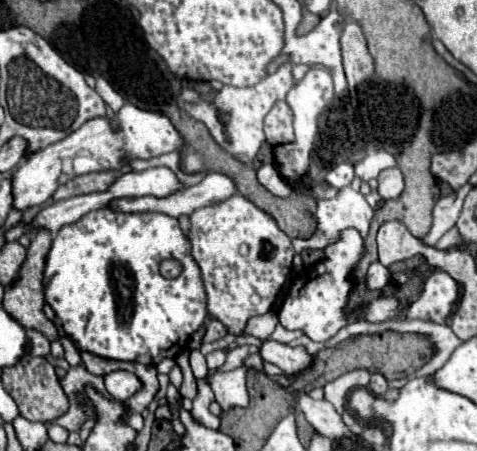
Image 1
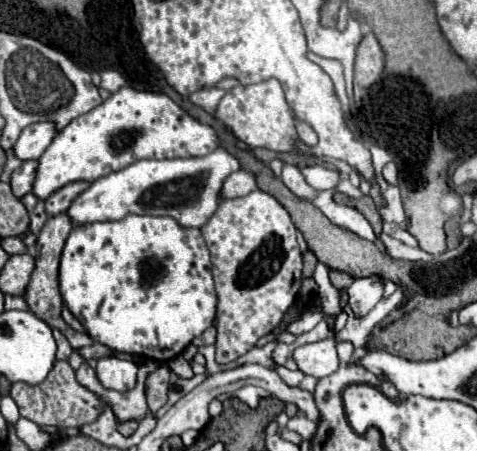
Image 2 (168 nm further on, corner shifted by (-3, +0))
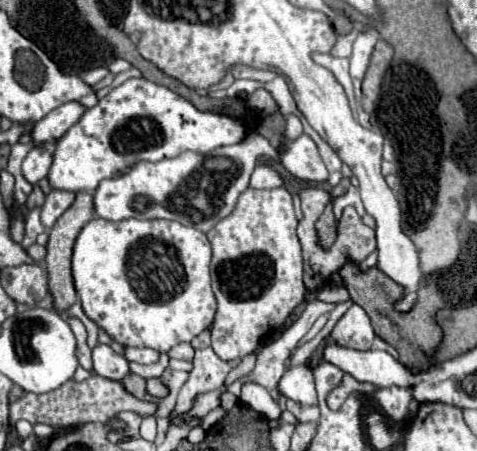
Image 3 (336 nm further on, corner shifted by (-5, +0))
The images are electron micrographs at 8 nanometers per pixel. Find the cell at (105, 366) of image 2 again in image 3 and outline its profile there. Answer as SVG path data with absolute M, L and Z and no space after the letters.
M96 344L92 350L92 362L94 362L94 372L110 378L110 380L122 380L130 370L128 370L128 360L114 352L108 344Z

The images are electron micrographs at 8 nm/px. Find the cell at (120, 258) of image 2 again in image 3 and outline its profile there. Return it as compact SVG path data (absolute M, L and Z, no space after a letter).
M94 218L90 220L82 232L76 238L74 244L74 258L72 258L72 274L74 274L74 286L76 292L82 300L82 308L88 314L88 318L92 318L100 328L104 328L118 344L122 346L146 346L146 348L154 348L158 352L168 352L172 346L180 344L180 342L190 342L192 338L196 338L202 330L210 328L214 314L216 314L216 298L212 294L210 288L210 242L206 238L204 232L192 228L192 226L184 226L180 222L172 222L172 220L138 220L138 218L128 218L122 222L106 222L104 218Z

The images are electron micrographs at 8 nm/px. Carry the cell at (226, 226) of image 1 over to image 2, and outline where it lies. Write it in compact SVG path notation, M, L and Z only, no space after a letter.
M254 190L242 198L222 200L216 214L200 228L212 256L212 276L216 282L218 314L216 314L216 360L228 364L246 354L262 336L270 334L294 304L302 282L302 252L296 242L296 228L284 206L262 190Z

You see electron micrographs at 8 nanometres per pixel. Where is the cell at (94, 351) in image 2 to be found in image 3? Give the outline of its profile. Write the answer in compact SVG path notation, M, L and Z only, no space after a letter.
M126 348L126 354L124 356L128 360L138 362L138 364L154 364L154 362L158 362L160 352L158 350L152 350L152 348Z

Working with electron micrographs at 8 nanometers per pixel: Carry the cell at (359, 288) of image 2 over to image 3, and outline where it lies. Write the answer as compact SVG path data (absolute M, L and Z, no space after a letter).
M352 304L346 314L336 322L330 338L340 346L348 346L354 350L370 350L374 340L374 328L364 308Z

